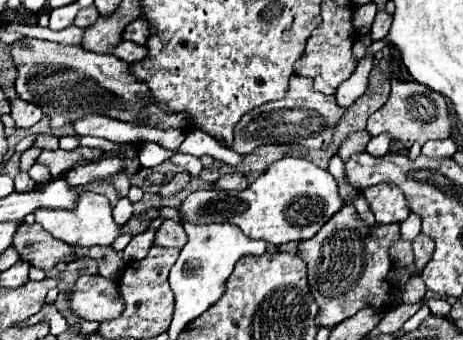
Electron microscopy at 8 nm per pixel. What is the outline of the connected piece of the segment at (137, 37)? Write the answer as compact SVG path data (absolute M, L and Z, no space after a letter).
M140 18L140 20L126 26L124 40L132 40L136 44L146 44L148 38L150 38L150 26L148 26L146 18Z

